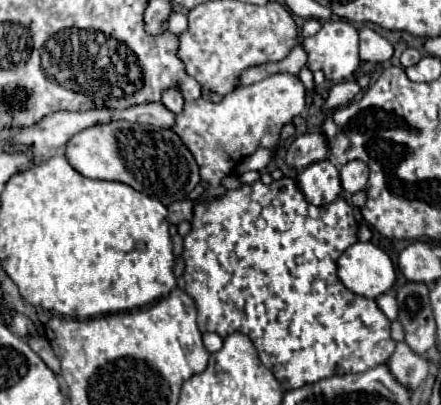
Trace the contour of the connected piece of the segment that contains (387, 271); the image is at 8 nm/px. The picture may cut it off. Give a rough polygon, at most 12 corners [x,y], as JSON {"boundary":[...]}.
{"boundary":[[356,242],[338,258],[354,294],[378,298],[396,272],[386,252]]}

